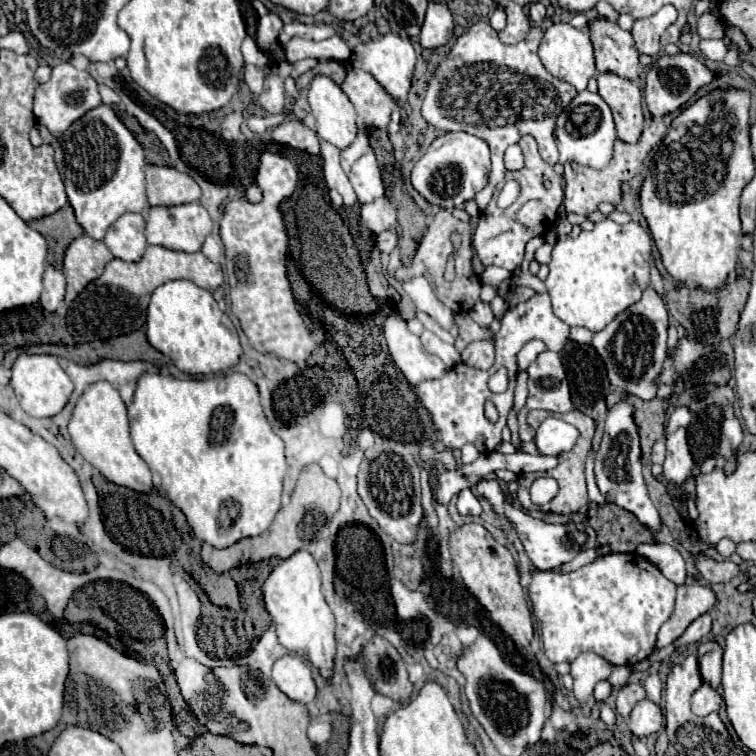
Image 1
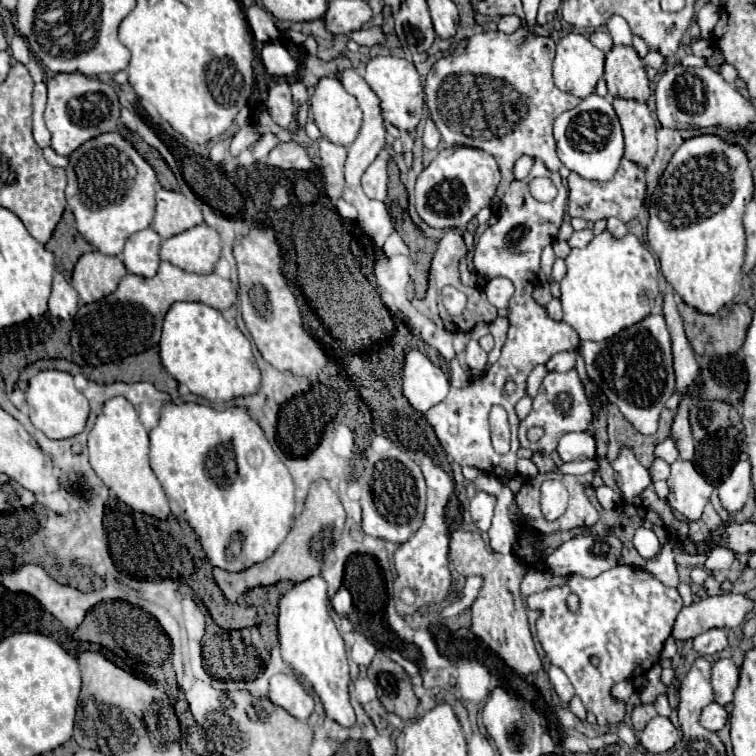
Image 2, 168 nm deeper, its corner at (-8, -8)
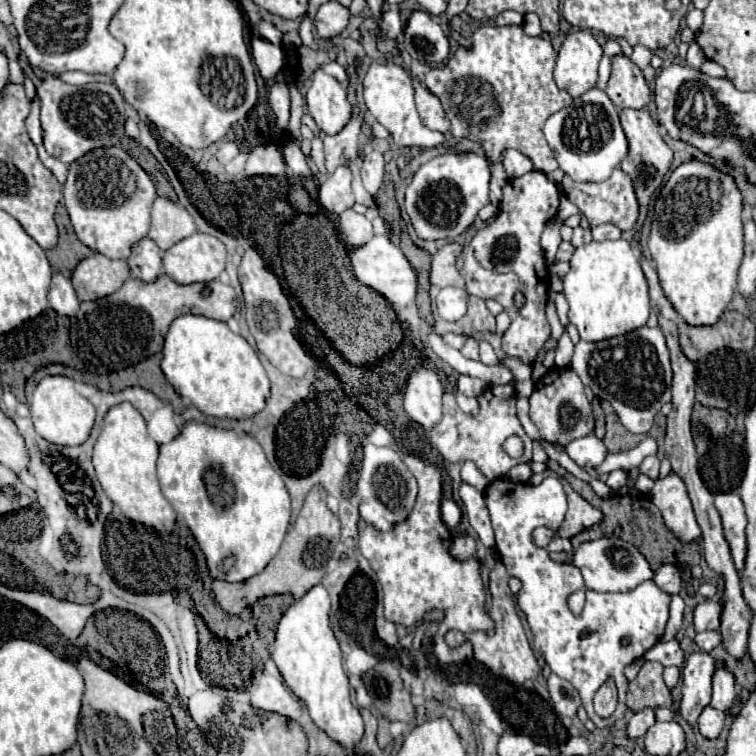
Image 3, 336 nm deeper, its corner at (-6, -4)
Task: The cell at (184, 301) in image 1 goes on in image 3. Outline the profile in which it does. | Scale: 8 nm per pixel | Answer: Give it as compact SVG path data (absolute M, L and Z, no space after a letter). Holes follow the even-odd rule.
M180 315L164 337L162 371L170 385L206 415L246 419L264 409L270 393L266 371L250 343L228 329L224 321L204 315Z

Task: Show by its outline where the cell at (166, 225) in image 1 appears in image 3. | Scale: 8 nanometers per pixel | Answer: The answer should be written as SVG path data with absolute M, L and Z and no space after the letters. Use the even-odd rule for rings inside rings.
M194 233L162 255L164 271L178 283L210 281L220 275L226 265L226 247L208 233Z

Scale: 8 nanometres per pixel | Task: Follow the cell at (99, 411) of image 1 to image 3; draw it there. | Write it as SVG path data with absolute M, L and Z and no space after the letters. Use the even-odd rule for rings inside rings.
M126 401L110 407L92 453L96 477L106 495L120 507L120 511L128 519L152 527L156 531L170 533L174 529L176 513L160 491L156 477L156 459L158 443L148 435L144 417Z

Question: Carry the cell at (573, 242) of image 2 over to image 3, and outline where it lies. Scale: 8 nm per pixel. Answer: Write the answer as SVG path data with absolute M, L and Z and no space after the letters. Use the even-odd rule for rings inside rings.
M576 227L574 229L574 237L572 237L572 245L574 247L580 247L580 245L584 245L584 243L590 243L592 241L592 233L590 233L590 229L582 229L582 227Z

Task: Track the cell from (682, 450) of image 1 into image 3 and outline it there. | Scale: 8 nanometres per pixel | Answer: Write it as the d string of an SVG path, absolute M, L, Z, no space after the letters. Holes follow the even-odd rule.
M674 471L656 481L654 489L650 491L650 497L652 503L660 509L666 525L682 541L696 541L700 537L700 527L694 517L686 483Z

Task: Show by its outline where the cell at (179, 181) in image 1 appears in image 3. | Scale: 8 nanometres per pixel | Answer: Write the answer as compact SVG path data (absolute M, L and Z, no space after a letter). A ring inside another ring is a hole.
M156 197L152 205L152 225L148 237L154 239L162 251L194 231L196 223L182 205L170 201L168 197Z

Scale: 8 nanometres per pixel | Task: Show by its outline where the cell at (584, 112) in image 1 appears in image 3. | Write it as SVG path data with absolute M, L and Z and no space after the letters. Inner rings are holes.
M596 87L574 99L570 107L550 115L544 125L544 135L560 169L574 181L606 181L628 151L628 141L620 127L618 109L610 97Z

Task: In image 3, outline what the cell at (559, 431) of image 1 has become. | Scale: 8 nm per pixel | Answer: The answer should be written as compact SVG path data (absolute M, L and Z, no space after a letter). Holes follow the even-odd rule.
M594 433L570 441L564 449L566 449L568 457L574 463L578 463L580 467L586 467L586 465L598 467L606 457L606 447Z

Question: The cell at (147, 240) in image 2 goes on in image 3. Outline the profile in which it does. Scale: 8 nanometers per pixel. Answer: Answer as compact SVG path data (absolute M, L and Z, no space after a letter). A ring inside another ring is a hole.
M144 237L132 245L128 265L134 279L154 281L162 273L162 251L150 237Z

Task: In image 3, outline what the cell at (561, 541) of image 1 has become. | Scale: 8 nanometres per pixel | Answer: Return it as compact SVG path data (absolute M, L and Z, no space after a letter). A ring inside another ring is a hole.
M602 537L596 541L582 543L574 551L570 563L582 571L586 587L594 591L630 591L638 583L648 581L654 575L648 561L642 557L642 553L634 545L618 537Z

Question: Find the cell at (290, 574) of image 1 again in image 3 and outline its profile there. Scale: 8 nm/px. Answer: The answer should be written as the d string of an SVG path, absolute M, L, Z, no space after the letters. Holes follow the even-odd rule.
M314 585L304 597L296 599L278 621L272 659L286 685L306 703L314 723L340 745L354 747L364 733L364 723L360 711L354 709L350 701L350 683L342 667L342 651L332 633L328 613L328 593L322 585Z

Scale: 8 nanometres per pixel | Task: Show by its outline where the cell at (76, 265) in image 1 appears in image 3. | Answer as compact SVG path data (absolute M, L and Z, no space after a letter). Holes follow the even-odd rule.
M94 253L78 263L72 273L72 285L80 301L96 301L106 297L130 277L130 267L124 259L110 259L102 253Z

